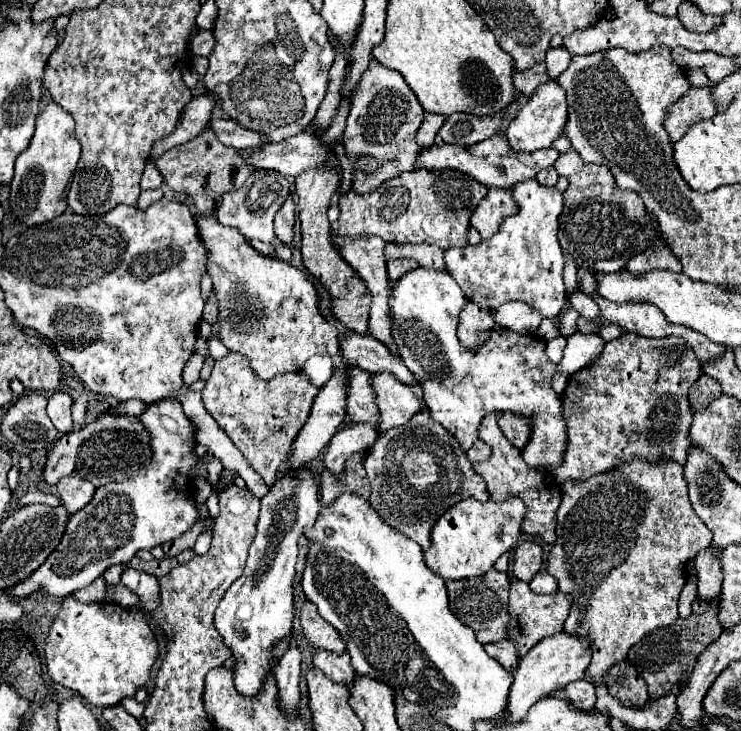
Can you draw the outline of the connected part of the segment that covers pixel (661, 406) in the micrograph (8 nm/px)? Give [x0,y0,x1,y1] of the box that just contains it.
[549,333,699,485]

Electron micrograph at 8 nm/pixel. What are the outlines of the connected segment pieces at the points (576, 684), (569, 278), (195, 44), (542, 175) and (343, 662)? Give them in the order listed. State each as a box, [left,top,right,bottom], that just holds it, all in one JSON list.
[[565,681,595,709],[563,257,577,293],[191,31,215,57],[535,167,559,187],[313,651,355,685]]

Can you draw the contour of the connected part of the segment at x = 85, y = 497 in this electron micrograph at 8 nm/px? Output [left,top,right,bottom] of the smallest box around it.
[57,475,95,513]

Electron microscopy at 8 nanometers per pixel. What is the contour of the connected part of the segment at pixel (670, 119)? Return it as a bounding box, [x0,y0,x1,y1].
[663,87,717,143]

